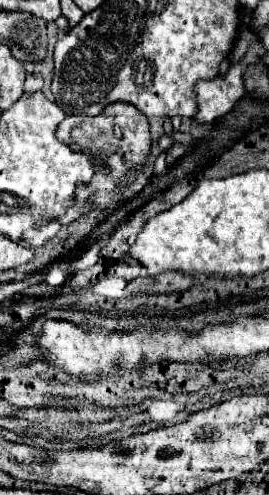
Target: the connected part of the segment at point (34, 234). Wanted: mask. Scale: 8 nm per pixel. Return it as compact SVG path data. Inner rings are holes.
M51 221L47 226L43 226L40 229L30 228L25 231L22 235L22 240L26 241L31 245L31 247L40 247L42 246L48 239L58 235L62 229L64 231L68 231L72 225L67 228L61 226L56 221Z

